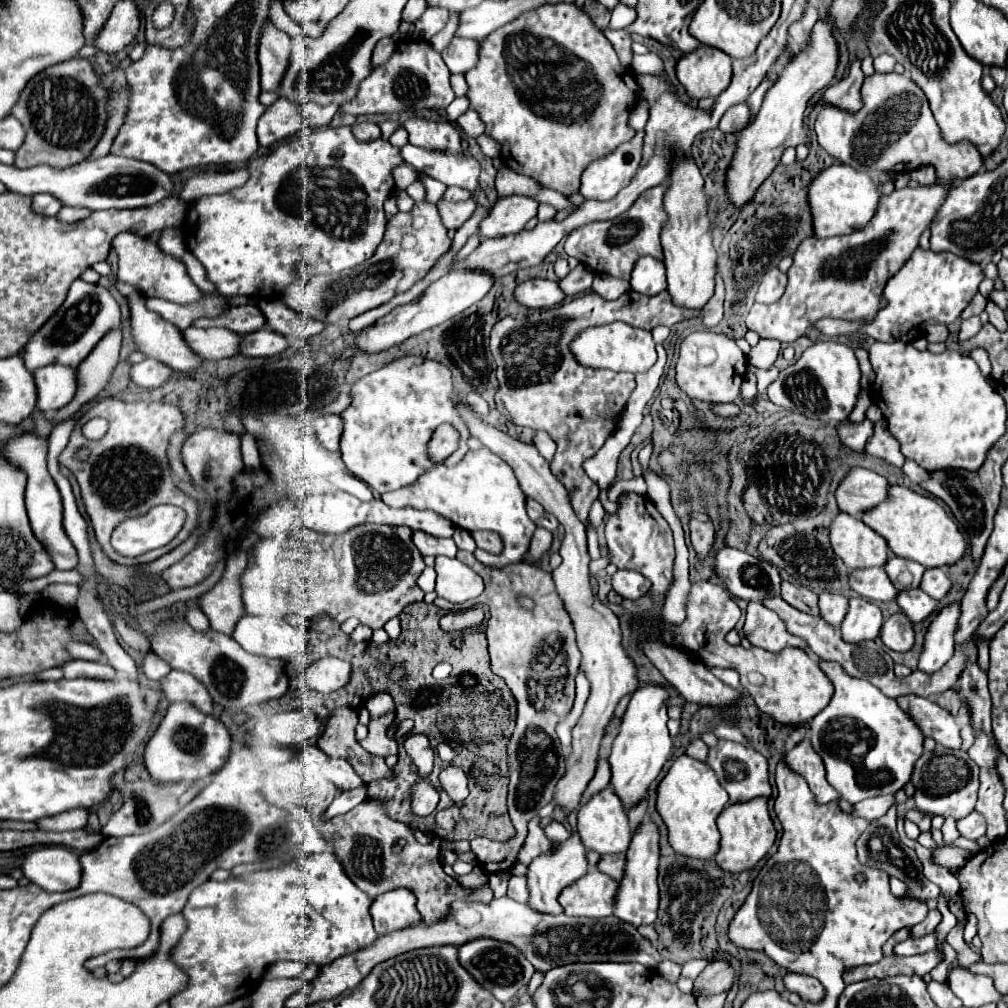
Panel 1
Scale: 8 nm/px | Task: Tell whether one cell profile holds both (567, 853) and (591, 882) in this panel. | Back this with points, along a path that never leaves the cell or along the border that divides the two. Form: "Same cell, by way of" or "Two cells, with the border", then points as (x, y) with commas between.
Two cells, with the border (564, 914), (563, 907), (558, 902), (562, 889), (581, 879), (588, 870)

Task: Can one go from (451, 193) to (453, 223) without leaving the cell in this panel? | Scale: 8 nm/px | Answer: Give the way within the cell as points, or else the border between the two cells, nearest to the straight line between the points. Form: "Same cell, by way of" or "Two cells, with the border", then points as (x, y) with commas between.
Two cells, with the border (442, 200), (452, 203), (459, 203), (462, 201), (466, 201), (466, 199), (472, 197)

